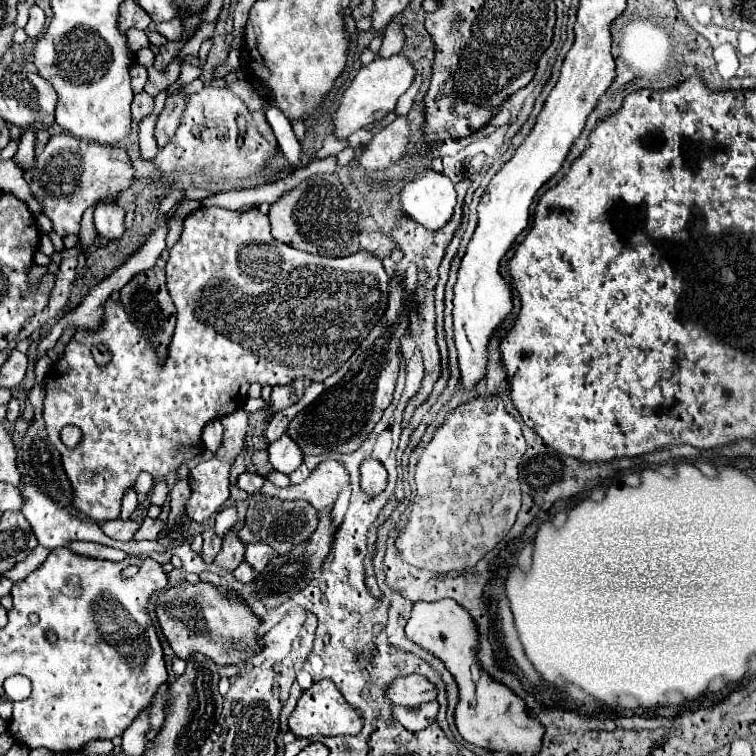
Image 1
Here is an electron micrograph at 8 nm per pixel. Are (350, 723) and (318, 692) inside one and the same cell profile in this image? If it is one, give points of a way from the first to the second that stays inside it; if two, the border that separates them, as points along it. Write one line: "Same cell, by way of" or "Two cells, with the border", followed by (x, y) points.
Same cell, by way of (324, 712)

